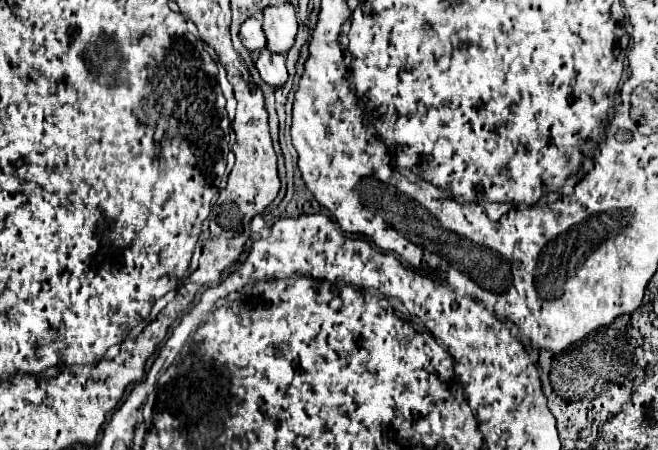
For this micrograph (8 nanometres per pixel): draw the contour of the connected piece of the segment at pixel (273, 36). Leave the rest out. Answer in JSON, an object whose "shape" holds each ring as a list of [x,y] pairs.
{"shape":[[[282,3],[276,7],[266,7],[262,13],[262,29],[268,39],[268,49],[276,53],[286,53],[296,37],[298,21],[292,3]]]}

